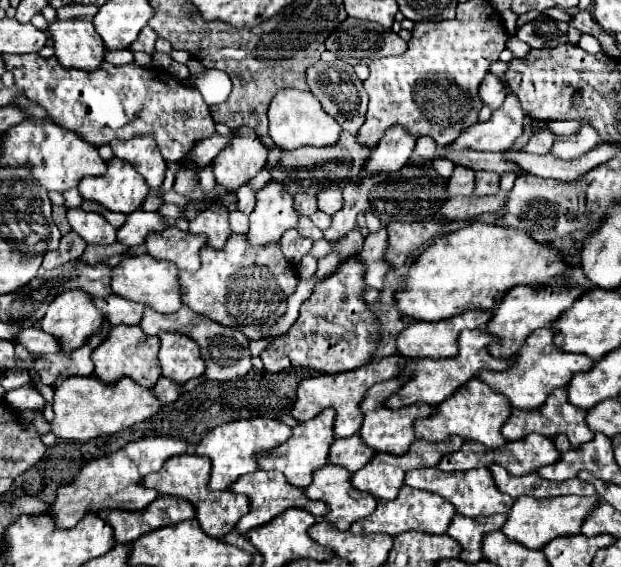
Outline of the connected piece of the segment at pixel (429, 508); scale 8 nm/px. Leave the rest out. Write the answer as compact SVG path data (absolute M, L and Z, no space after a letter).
M405 485L399 491L399 497L395 501L379 503L375 515L363 523L353 523L351 531L353 533L387 533L387 535L399 535L405 531L421 531L421 533L443 535L447 531L453 515L455 515L455 507L451 507L451 503L447 503L447 499L443 499L435 493L411 489Z

